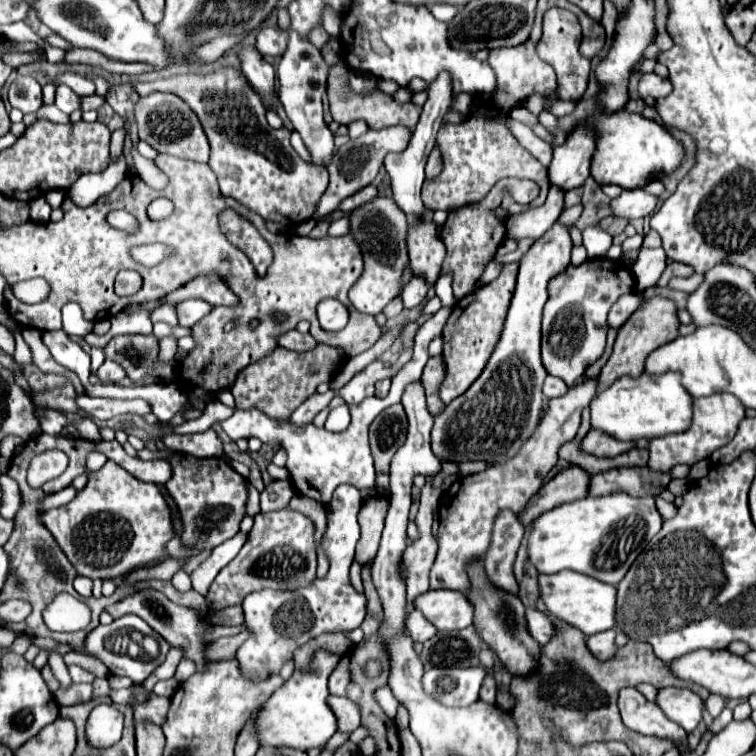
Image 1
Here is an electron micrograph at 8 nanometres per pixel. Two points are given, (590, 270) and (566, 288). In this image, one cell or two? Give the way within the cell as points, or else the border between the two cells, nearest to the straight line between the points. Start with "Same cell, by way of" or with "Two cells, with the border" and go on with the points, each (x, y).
Same cell, by way of (579, 282)

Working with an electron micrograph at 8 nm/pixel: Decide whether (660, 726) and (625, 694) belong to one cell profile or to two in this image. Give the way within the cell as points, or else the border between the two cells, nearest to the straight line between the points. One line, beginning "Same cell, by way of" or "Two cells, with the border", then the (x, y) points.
Same cell, by way of (640, 721)

